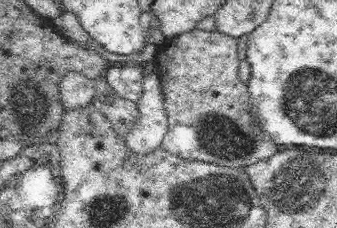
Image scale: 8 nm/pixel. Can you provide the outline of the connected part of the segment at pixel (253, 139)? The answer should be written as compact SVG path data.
M196 27L165 38L152 62L164 92L167 133L161 146L166 151L185 160L230 168L244 168L279 152L279 145L256 119L248 84L238 76L238 39Z

